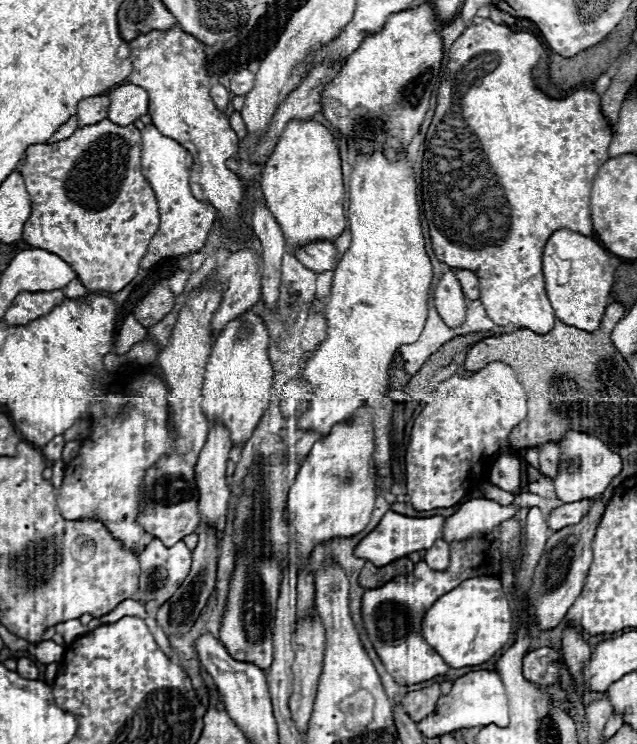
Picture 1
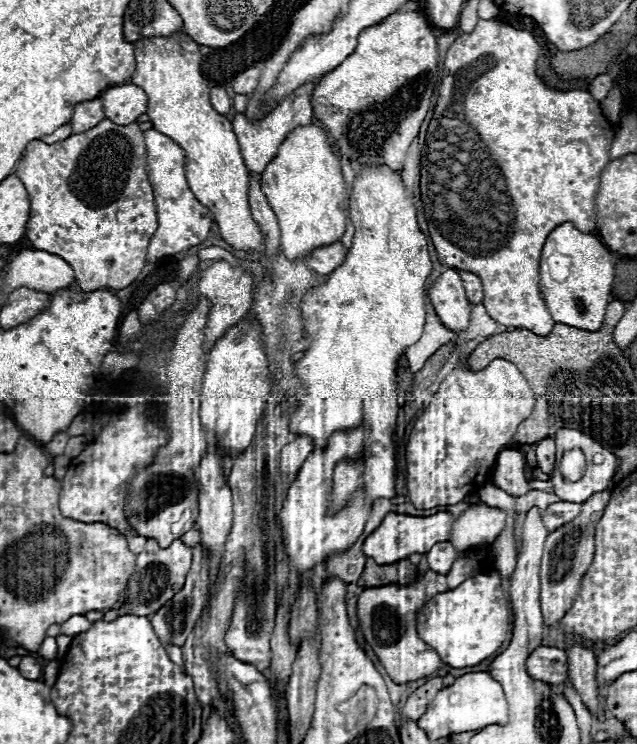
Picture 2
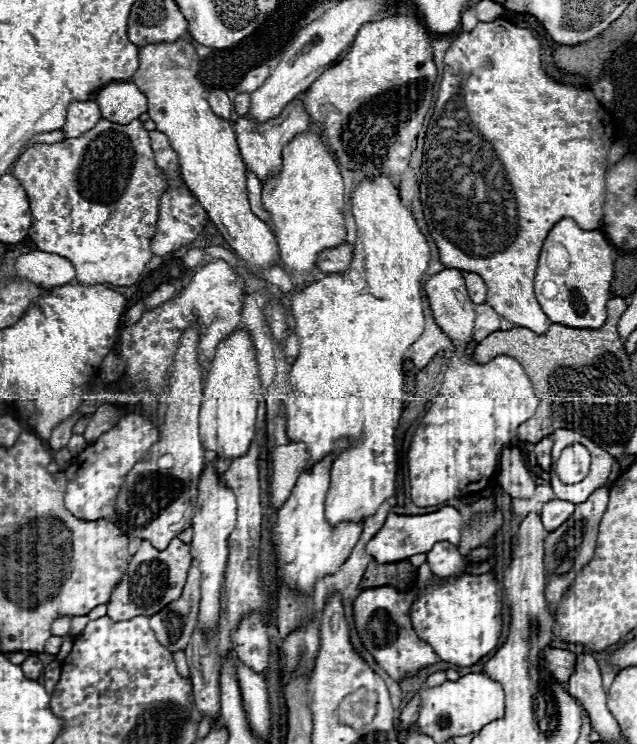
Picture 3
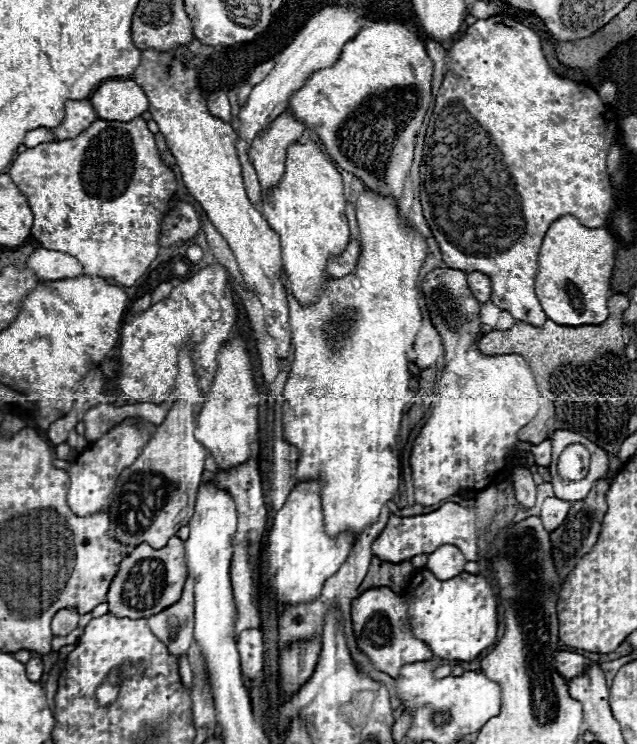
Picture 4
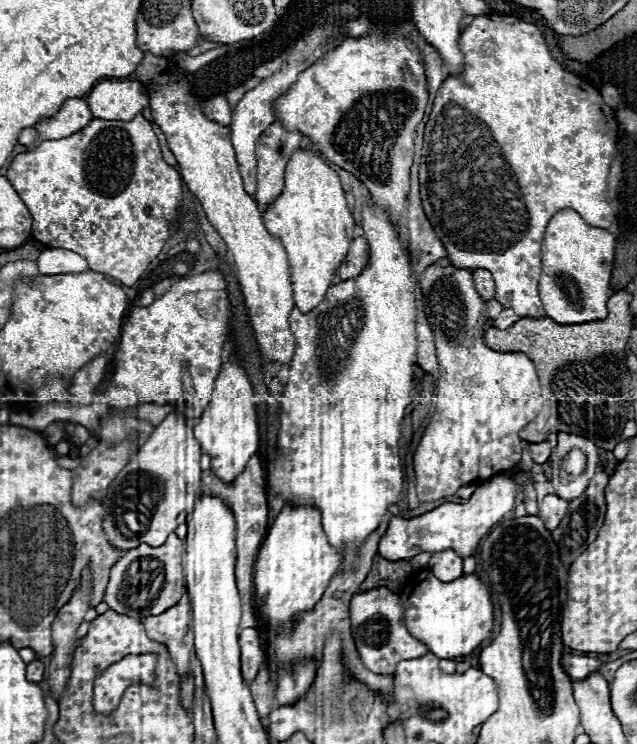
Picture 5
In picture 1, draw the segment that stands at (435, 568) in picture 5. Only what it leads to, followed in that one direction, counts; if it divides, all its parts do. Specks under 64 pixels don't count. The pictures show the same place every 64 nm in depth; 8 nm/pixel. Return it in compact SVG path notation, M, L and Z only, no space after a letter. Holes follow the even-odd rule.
M436 540L434 546L430 550L426 550L424 554L424 562L432 568L432 570L446 570L450 564L450 546L444 540Z

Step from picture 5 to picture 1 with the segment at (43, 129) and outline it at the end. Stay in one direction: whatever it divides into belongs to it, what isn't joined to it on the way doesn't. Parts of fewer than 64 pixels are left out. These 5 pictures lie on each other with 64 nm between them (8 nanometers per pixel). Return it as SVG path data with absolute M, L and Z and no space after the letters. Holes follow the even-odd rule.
M94 96L94 98L84 98L80 104L78 104L78 112L76 112L76 118L78 118L78 128L84 128L84 126L92 126L100 120L106 118L108 114L108 96Z

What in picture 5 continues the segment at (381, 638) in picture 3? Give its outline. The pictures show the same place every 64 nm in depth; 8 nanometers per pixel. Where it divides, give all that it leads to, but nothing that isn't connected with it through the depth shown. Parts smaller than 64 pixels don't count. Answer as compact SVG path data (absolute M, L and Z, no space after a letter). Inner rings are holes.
M368 590L354 594L350 602L350 622L360 660L368 670L376 674L394 674L400 660L420 658L428 652L428 648L406 630L400 600L390 590Z

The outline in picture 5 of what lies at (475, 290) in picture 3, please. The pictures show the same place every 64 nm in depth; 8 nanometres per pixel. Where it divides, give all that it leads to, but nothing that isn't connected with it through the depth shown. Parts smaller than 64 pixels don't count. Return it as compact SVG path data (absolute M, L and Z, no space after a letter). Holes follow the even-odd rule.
M474 270L474 284L476 284L478 294L484 300L492 300L494 298L496 286L494 286L494 278L492 278L492 274L488 270Z

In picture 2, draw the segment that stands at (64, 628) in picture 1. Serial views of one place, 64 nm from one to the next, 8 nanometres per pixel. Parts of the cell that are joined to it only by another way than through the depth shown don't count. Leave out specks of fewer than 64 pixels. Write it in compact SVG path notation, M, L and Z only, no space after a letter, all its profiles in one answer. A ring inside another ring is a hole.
M72 616L70 620L64 622L62 632L64 632L66 636L76 636L76 634L88 630L88 626L90 626L90 622L86 620L86 616Z

